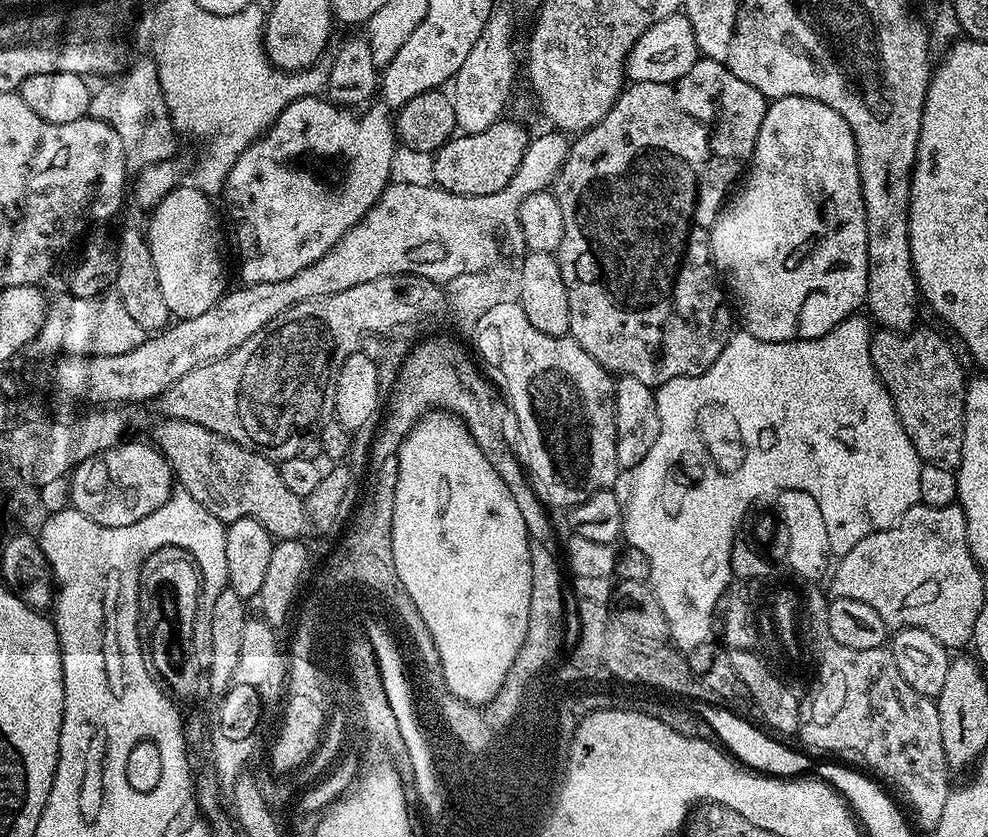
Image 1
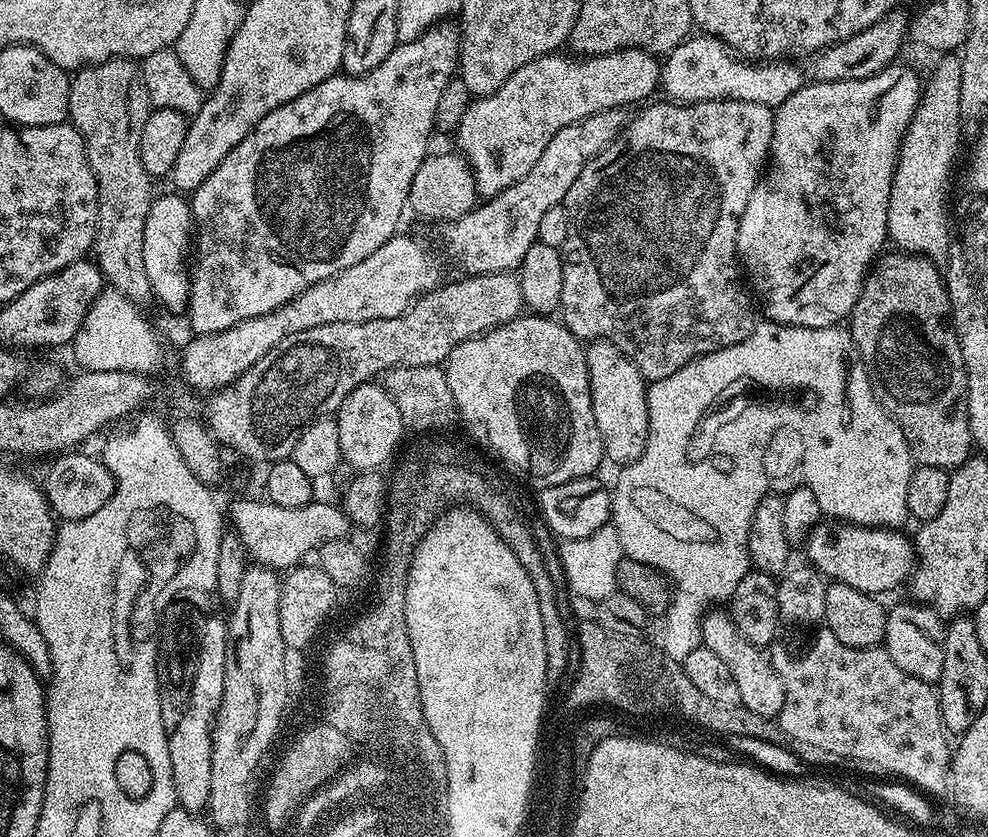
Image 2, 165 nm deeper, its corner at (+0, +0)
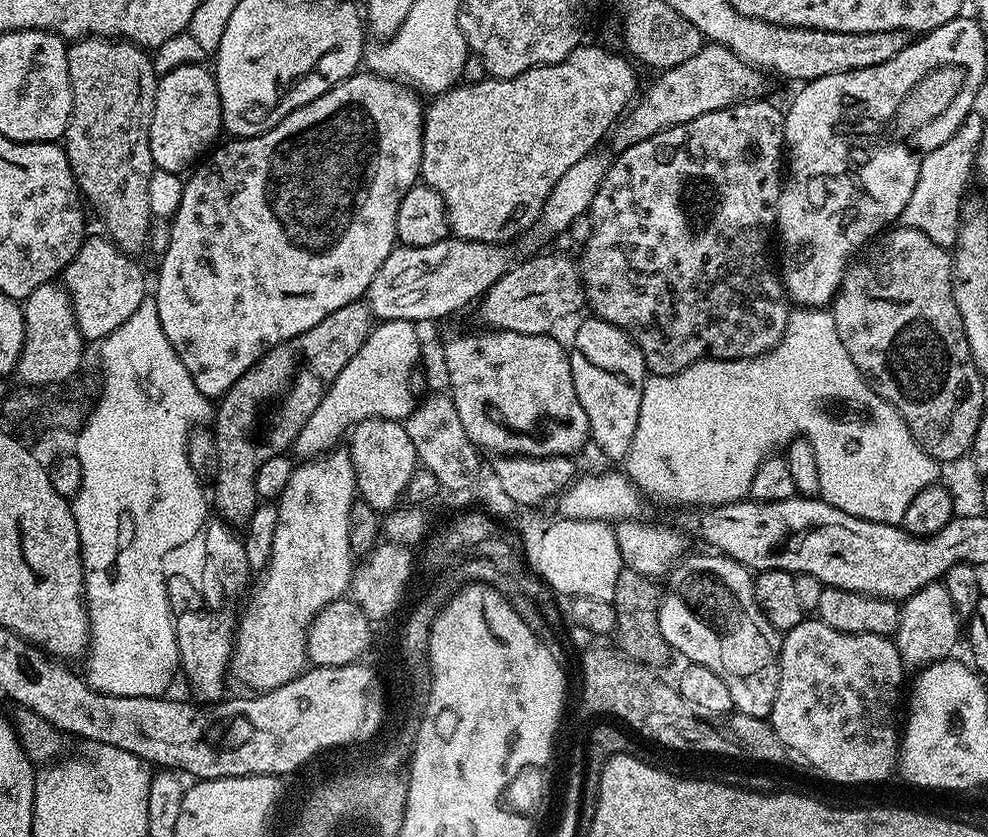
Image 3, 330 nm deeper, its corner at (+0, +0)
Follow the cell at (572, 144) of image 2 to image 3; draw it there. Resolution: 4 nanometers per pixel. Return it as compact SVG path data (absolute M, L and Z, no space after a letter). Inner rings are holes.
M711 42L705 43L698 54L694 54L694 58L686 58L686 62L678 66L663 69L657 76L660 77L649 86L648 93L644 97L641 95L631 105L627 115L615 125L610 141L612 140L616 150L634 146L664 128L672 128L702 114L710 114L714 110L729 108L731 104L743 104L745 100L765 95L765 73L742 62L742 58L738 58L738 54L734 54L729 48Z

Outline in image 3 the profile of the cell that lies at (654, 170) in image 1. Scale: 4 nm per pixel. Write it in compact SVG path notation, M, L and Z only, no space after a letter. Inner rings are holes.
M768 98L745 100L729 108L702 114L690 122L664 128L650 138L623 149L620 156L608 165L608 172L594 194L590 209L592 233L582 245L584 257L578 263L582 273L584 298L591 315L618 326L638 345L644 355L644 365L654 376L673 376L686 370L699 360L741 360L754 358L768 352L782 338L790 311L790 301L785 293L777 269L768 261L764 251L768 248L768 235L773 235L776 223L775 206L782 187L782 161L786 156L784 146L784 112L776 109Z

